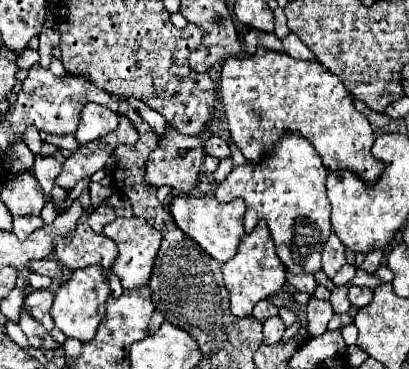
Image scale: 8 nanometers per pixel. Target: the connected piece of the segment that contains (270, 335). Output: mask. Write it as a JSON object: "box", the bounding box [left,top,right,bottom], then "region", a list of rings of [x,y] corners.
{"box":[263,316,285,344],"region":[[[279,316],[263,322],[263,336],[265,336],[263,342],[265,344],[277,344],[281,340],[283,332],[285,332],[285,324],[283,324],[283,320]]]}

